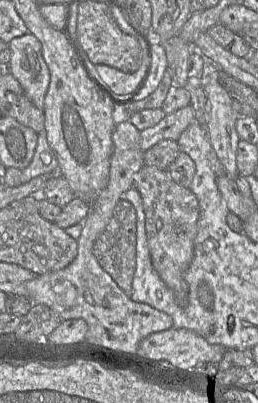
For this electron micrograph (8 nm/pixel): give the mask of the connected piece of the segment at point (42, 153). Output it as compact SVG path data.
M46 131L38 134L38 142L30 164L21 173L21 183L27 183L40 175L59 174L59 165L55 153L50 148Z

